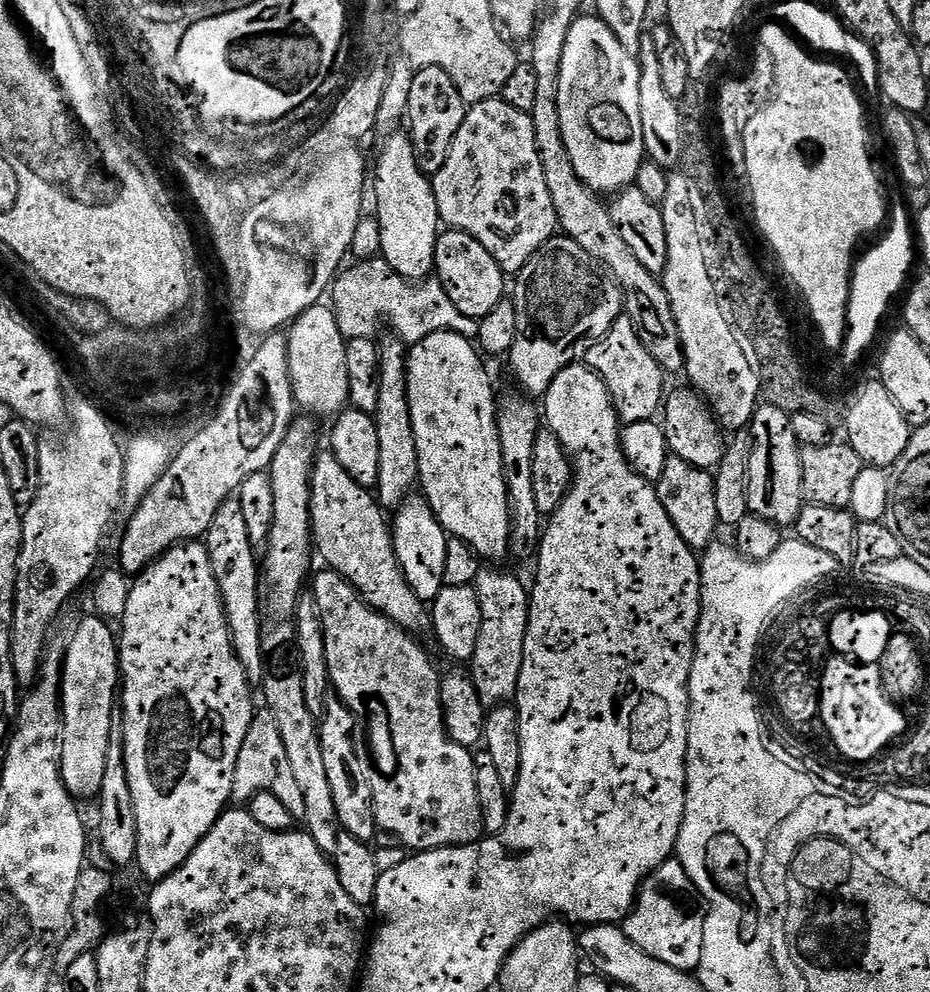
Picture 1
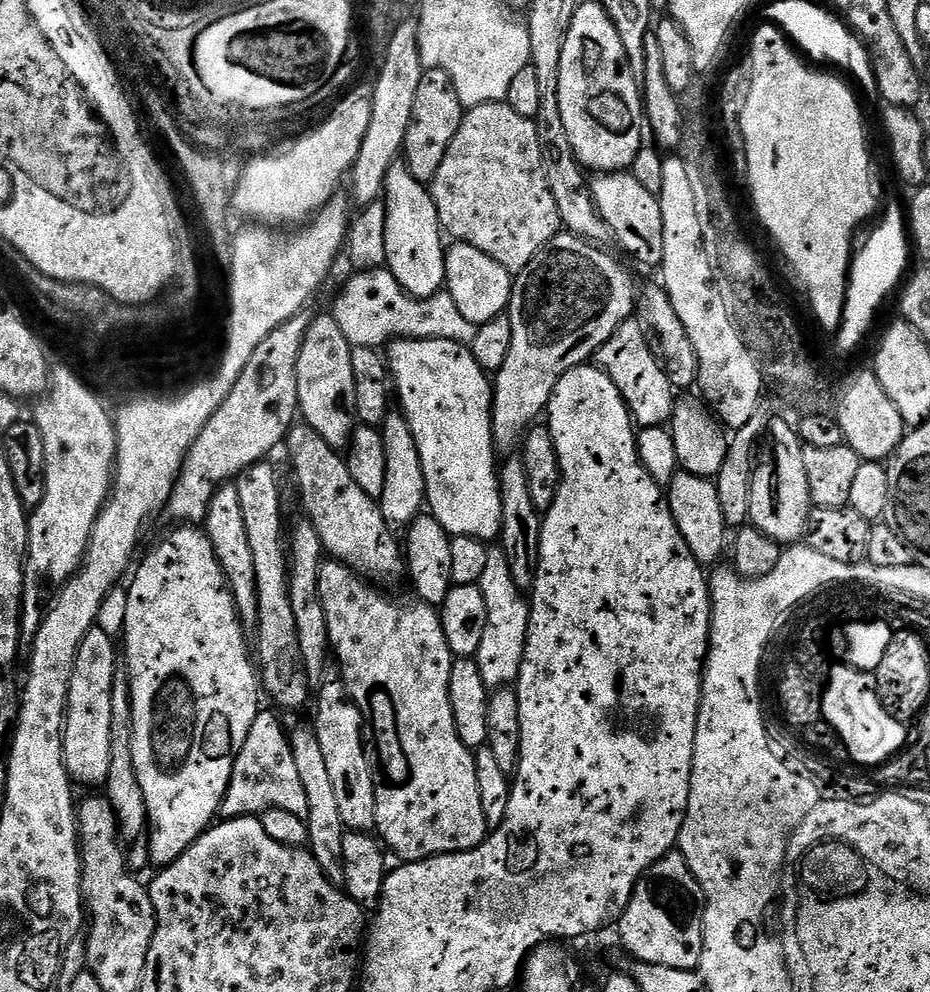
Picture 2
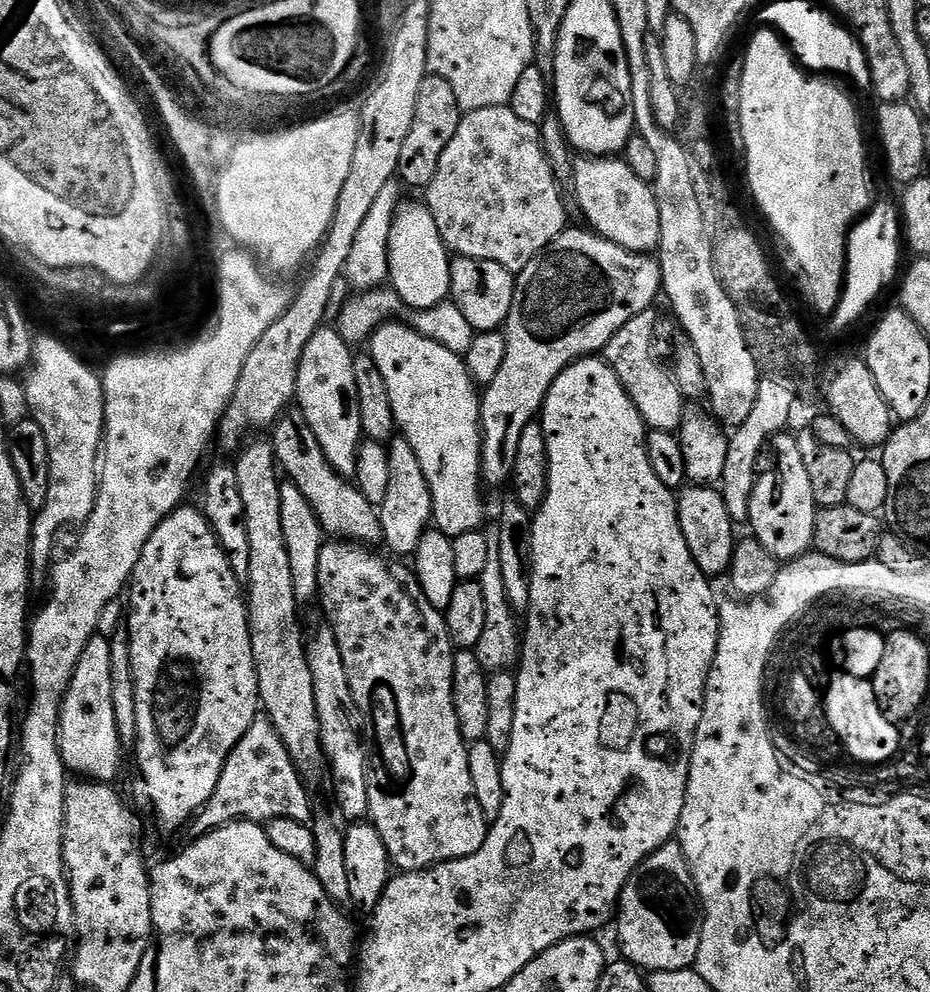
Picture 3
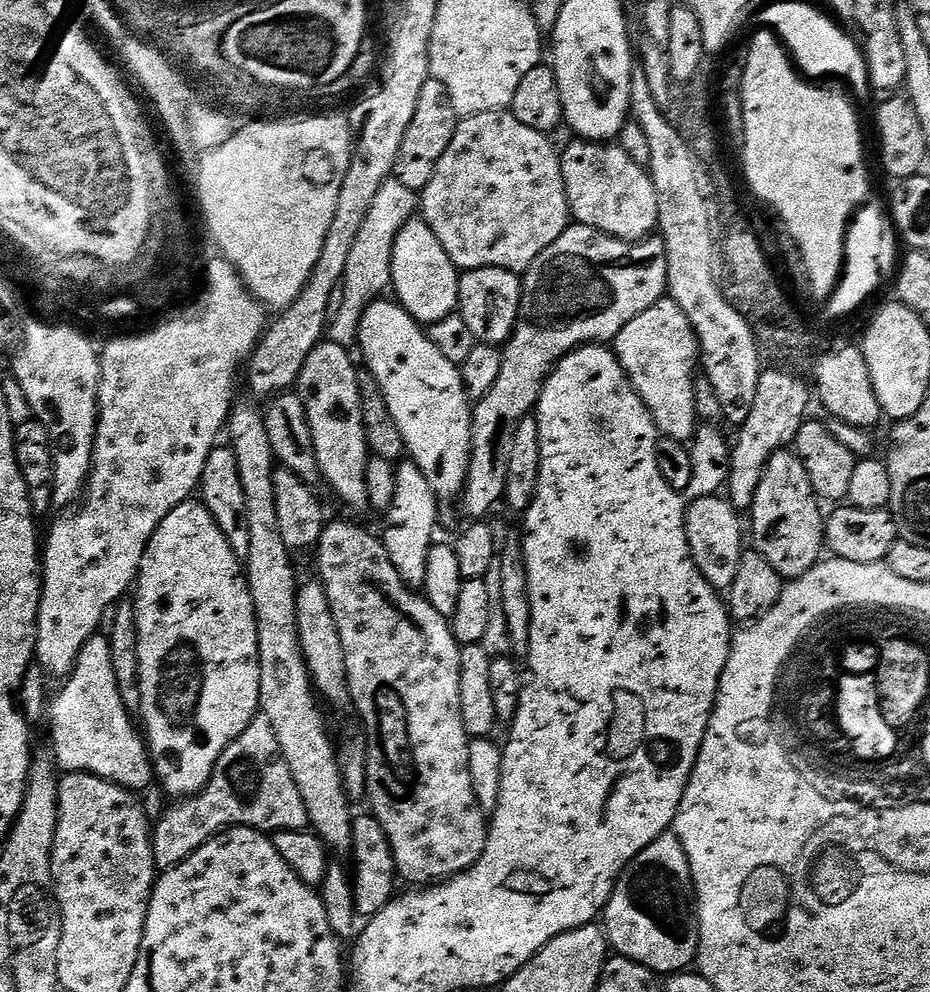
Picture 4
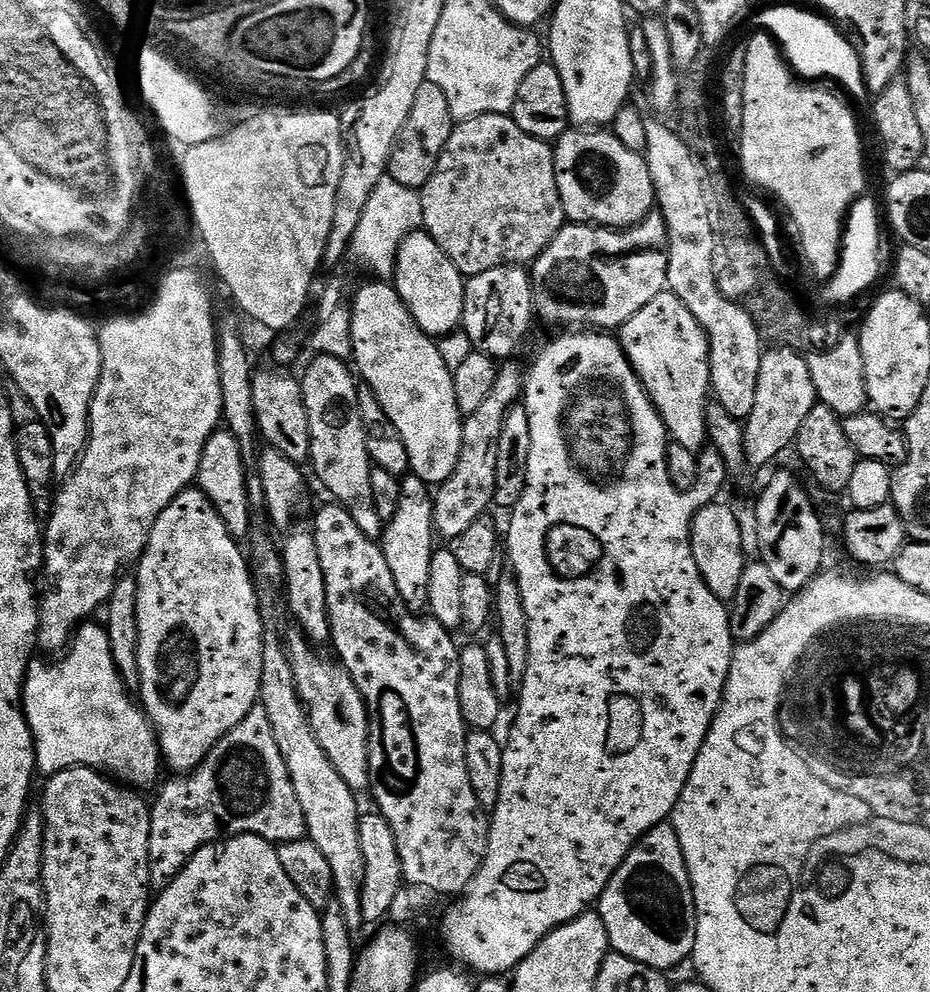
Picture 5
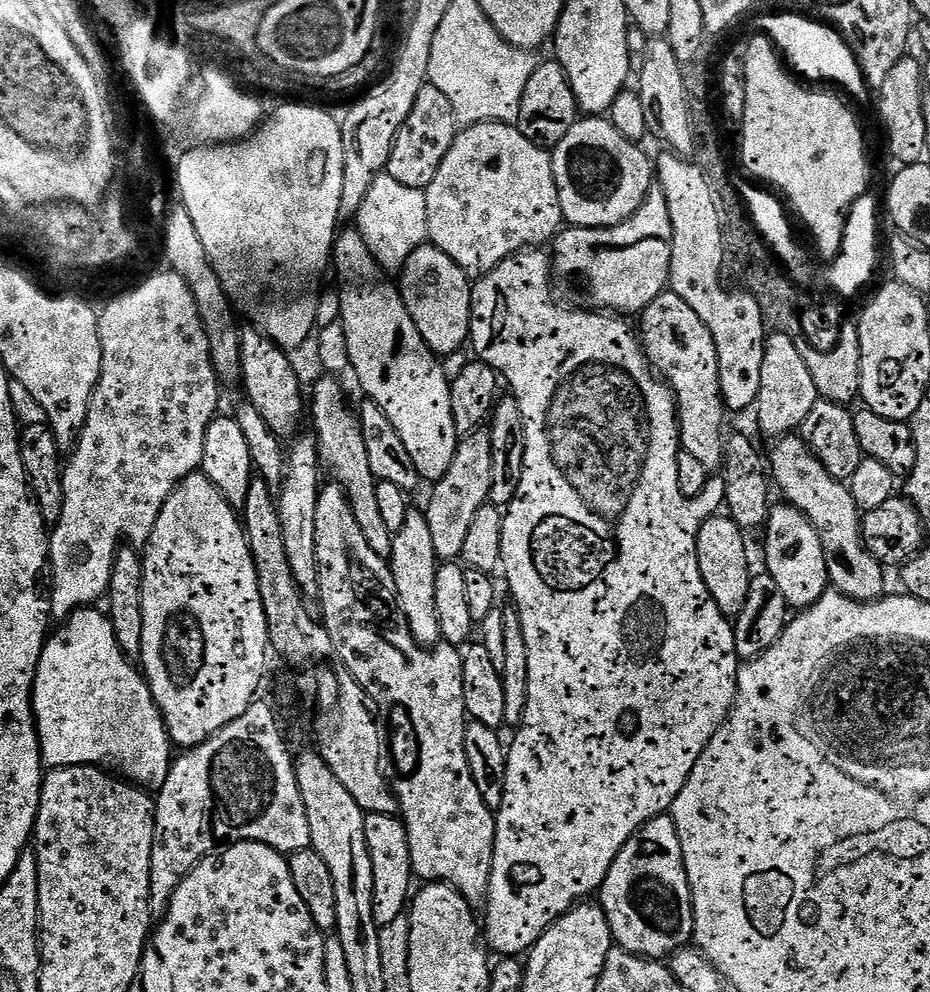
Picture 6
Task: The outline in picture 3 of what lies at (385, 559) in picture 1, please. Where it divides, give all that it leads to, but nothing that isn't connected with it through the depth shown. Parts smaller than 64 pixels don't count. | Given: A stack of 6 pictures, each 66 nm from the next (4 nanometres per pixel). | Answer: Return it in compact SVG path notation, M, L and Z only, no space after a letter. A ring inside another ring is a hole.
M299 410L285 412L271 429L270 439L283 475L291 484L298 486L306 502L314 506L314 514L318 514L318 522L329 537L365 546L376 546L383 541L379 511L373 504L366 502L366 498L362 498L349 477L340 476L334 466L326 462L326 454L322 454L322 446L318 446L318 438L314 438L310 422L306 422Z

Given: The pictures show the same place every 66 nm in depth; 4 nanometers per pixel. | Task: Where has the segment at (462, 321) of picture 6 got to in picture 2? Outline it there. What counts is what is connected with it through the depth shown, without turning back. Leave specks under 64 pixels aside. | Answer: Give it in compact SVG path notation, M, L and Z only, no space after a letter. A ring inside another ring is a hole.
M397 162L390 166L384 183L382 203L386 210L386 267L411 296L432 296L445 287L444 254L446 240L438 222L431 191L414 174L407 164Z

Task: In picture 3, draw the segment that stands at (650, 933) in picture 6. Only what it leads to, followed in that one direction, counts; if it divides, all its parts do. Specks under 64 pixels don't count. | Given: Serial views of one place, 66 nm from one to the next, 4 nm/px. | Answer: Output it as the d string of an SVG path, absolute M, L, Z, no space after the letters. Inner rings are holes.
M679 842L663 844L644 859L620 891L614 912L623 959L645 973L692 968L698 958L702 904Z

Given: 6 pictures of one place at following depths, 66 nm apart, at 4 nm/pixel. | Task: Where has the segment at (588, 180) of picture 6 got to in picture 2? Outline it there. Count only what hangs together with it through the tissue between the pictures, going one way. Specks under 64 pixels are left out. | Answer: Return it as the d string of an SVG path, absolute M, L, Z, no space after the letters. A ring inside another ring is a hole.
M631 171L605 172L591 181L590 191L596 209L610 226L615 243L621 244L634 259L652 270L659 269L662 262L663 235L662 210L657 196L650 194L638 183Z

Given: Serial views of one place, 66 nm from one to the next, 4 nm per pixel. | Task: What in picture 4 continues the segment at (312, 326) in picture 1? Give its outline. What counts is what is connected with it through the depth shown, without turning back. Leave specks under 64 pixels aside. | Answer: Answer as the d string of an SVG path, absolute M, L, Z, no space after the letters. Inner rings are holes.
M319 344L310 358L306 358L306 366L302 366L298 395L310 422L316 465L320 467L323 483L328 483L336 491L337 498L346 507L367 513L366 466L370 453L358 394L358 365L352 361L352 355L349 349L337 344Z

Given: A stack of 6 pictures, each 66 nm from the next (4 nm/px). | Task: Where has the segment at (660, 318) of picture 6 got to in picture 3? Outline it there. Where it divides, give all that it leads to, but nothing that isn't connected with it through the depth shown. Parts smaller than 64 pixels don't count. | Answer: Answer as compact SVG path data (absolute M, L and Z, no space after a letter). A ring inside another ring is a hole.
M649 310L630 318L614 338L604 347L602 359L618 374L626 394L634 402L638 414L642 414L645 425L653 432L676 432L683 421L686 401L678 390L676 378L667 367L660 365L656 357L656 348L652 343L656 340L655 311Z

